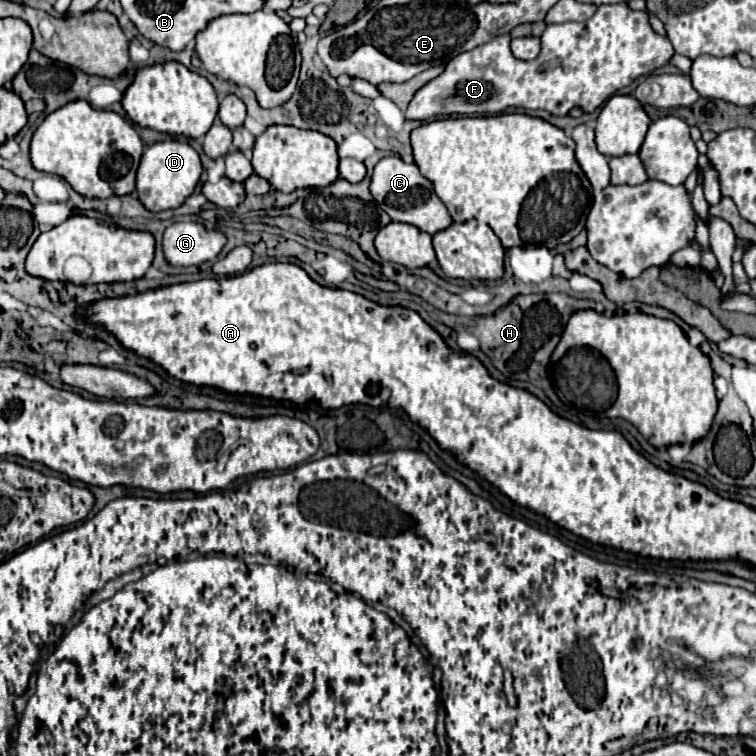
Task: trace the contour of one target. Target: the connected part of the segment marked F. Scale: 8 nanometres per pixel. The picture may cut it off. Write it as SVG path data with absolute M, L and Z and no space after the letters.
M627 3L603 5L597 7L595 15L583 23L559 23L547 25L541 35L541 57L535 61L519 61L513 57L510 47L510 35L497 35L485 45L479 45L463 55L451 59L445 71L421 87L409 103L405 111L407 119L421 119L429 121L435 117L449 117L449 115L481 115L481 113L503 113L509 107L517 109L545 109L555 115L567 115L571 107L581 107L585 113L595 111L601 103L605 103L617 89L633 83L637 77L651 73L653 69L665 65L671 55L673 47L671 41L653 31L649 25L645 11L633 11Z

